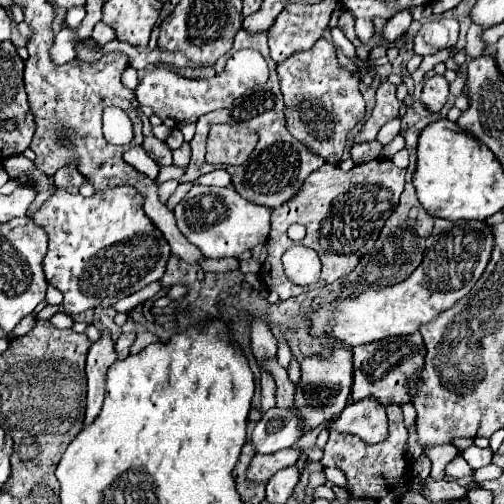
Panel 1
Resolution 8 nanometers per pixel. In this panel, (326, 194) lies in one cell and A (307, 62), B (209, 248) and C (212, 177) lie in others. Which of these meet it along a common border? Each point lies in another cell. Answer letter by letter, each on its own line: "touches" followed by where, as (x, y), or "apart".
A: touches (331, 162)
B: touches (269, 225)
C: apart

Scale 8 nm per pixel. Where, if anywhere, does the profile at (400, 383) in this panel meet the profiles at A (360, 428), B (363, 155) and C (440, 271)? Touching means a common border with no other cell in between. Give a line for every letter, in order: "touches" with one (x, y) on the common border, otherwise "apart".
A: touches (368, 398)
B: apart
C: touches (385, 338)

